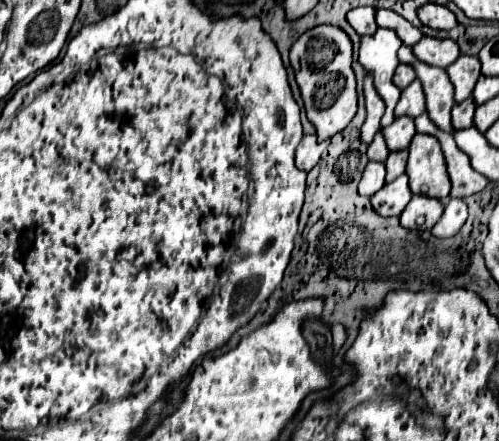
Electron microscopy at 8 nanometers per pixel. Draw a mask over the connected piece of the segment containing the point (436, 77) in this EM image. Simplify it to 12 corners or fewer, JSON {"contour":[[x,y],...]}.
{"contour":[[411,47],[399,61],[415,69],[425,105],[439,129],[453,133],[453,85],[447,71],[419,61]]}

